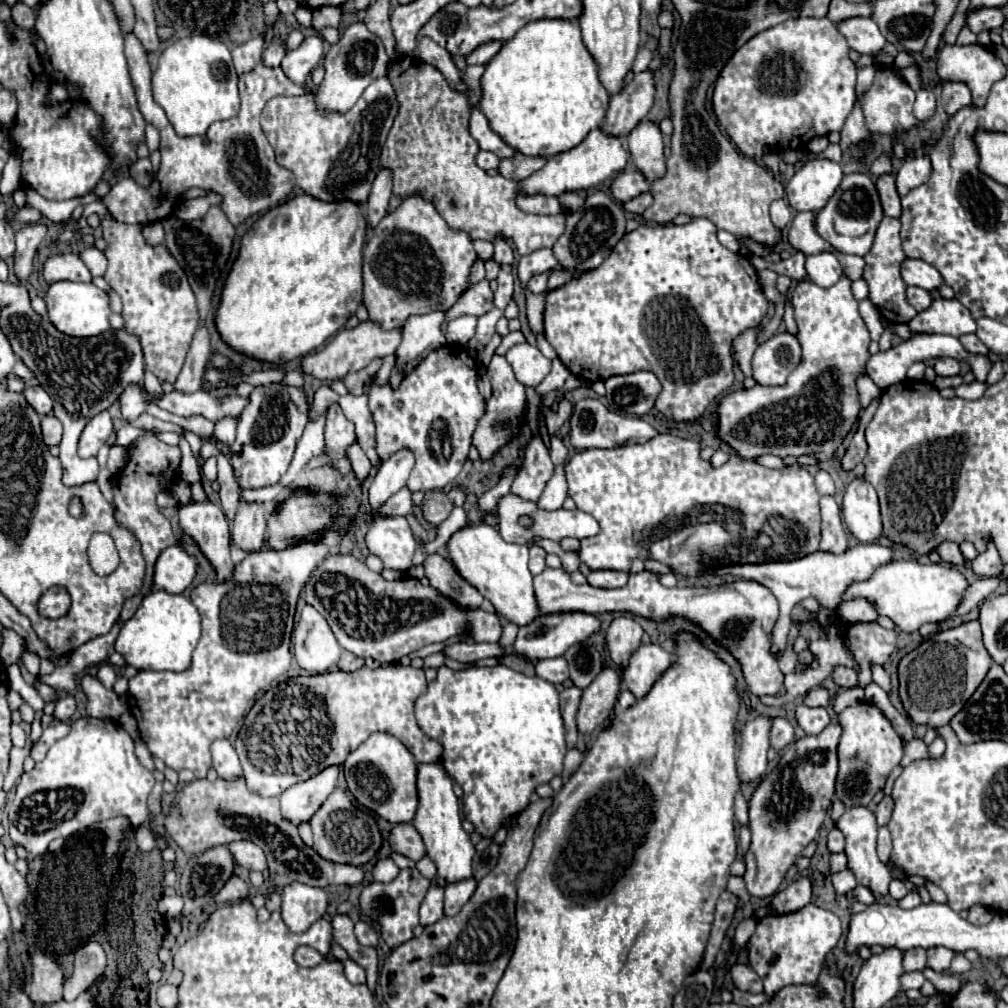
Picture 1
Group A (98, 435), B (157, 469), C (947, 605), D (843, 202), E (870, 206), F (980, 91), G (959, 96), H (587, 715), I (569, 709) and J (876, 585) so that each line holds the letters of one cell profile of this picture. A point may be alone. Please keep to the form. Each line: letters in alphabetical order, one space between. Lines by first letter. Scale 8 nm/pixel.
A
B
C J
D E
F
G
H
I

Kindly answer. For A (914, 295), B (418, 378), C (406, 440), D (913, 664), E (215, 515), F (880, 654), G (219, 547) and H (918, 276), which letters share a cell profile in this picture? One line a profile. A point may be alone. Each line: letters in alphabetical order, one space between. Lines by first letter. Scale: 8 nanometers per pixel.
A
B C
D
E G
F
H

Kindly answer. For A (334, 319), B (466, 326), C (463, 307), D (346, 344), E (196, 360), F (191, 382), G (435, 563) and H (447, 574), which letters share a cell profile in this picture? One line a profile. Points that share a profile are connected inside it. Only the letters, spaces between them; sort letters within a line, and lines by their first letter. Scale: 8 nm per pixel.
A
B
C
D
E F
G H

